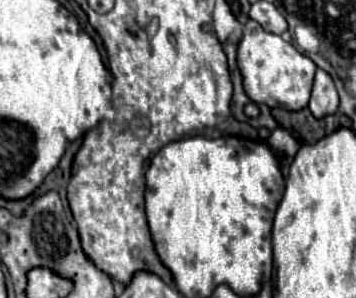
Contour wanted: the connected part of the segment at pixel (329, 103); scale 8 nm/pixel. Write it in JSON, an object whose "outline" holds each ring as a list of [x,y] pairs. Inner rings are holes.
{"outline":[[[320,68],[316,70],[312,98],[310,98],[308,108],[316,118],[324,118],[338,110],[338,92],[334,86],[334,80],[328,72],[324,72]]]}

